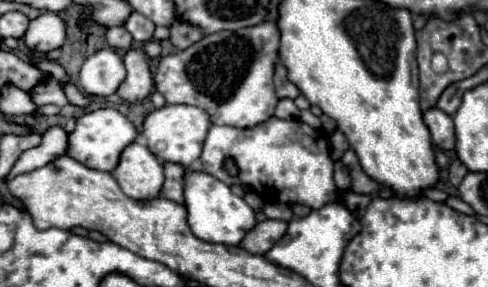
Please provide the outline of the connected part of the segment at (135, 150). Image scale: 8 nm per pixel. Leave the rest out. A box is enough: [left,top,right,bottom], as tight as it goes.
[111,141,163,199]

